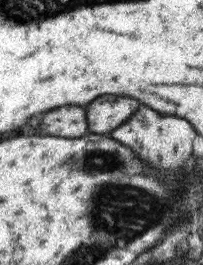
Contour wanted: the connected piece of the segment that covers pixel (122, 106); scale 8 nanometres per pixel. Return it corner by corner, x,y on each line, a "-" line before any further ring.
99,96
85,106
87,128
95,134
110,133
136,112
139,104
125,96

